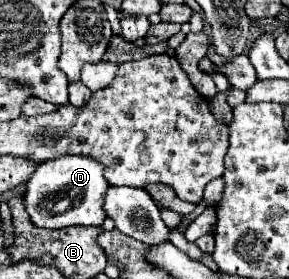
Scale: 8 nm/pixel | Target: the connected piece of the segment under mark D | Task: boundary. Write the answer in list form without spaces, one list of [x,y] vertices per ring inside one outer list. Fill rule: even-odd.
[[[74,155],[58,157],[54,161],[38,165],[36,171],[30,175],[24,193],[24,207],[34,227],[42,229],[64,229],[70,225],[100,227],[106,219],[106,213],[102,209],[102,193],[106,185],[108,181],[102,177],[102,165],[98,165],[98,161],[94,161],[92,157],[74,157]],[[64,197],[70,197],[72,205],[68,211],[56,213],[54,205]]]

